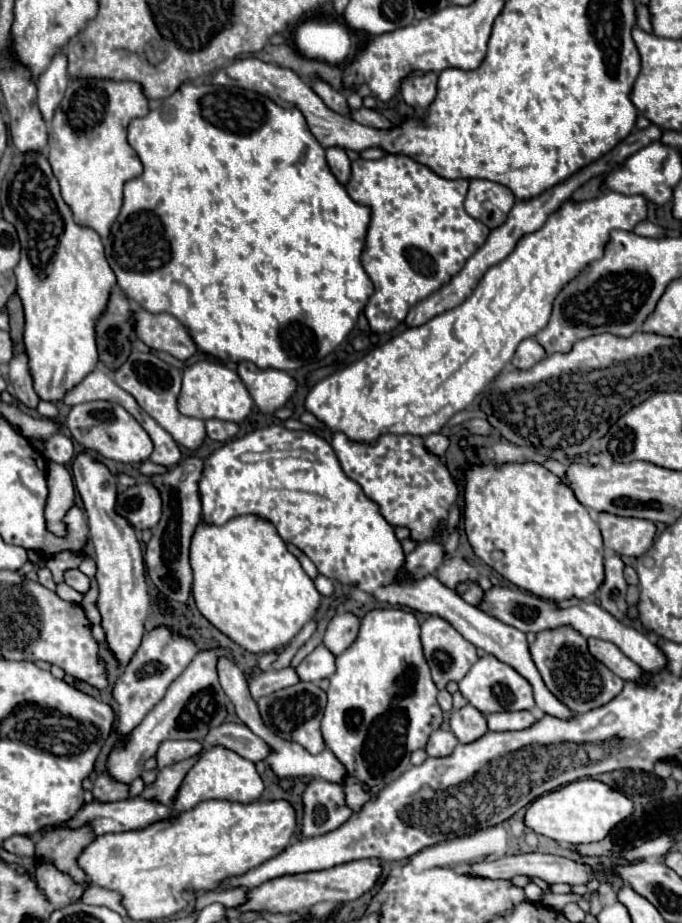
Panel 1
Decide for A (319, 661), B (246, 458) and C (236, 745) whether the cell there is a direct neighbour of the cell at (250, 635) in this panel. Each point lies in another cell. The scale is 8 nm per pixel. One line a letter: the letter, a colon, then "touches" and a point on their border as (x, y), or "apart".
A: apart
B: touches (247, 514)
C: apart

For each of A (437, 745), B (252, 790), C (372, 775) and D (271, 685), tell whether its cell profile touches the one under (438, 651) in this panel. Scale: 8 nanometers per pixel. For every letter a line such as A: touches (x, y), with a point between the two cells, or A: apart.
A: apart
B: apart
C: touches (426, 659)
D: apart

